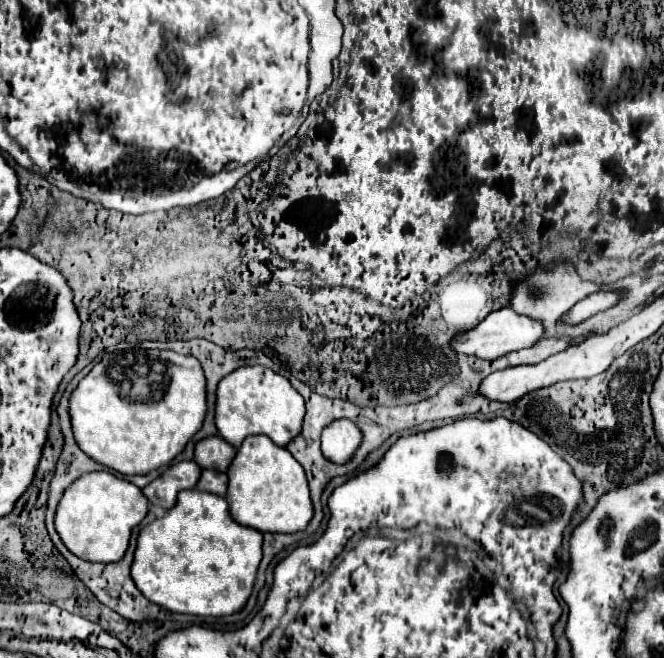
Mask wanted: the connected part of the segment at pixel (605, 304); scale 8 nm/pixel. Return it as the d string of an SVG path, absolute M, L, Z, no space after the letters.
M596 292L596 294L590 294L588 298L580 300L580 302L564 316L564 322L568 322L568 324L578 324L578 322L590 318L592 314L614 306L614 304L618 302L618 298L620 298L618 292Z

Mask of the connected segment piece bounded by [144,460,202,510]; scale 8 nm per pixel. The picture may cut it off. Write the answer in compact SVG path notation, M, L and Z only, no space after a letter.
M194 460L178 462L170 466L162 476L158 476L154 482L150 482L144 488L144 494L148 496L150 504L170 510L176 504L178 492L196 488L200 474L202 474L202 468Z

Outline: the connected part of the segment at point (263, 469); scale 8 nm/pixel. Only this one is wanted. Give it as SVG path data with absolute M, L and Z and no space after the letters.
M250 436L238 448L236 458L228 470L228 494L230 514L238 524L256 528L260 532L274 534L294 534L306 530L314 516L314 506L310 500L306 472L294 456L272 444L268 436Z

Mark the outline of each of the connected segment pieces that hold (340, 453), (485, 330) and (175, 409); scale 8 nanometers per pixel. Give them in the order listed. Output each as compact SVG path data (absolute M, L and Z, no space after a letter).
M348 418L334 420L322 432L322 454L334 464L346 464L360 448L362 430Z
M500 308L492 314L488 314L486 320L480 322L472 332L462 332L460 336L456 336L456 340L452 340L452 348L460 354L472 354L472 356L490 360L490 358L498 358L498 356L504 356L514 350L530 348L538 340L542 340L544 334L546 334L546 330L540 320L522 316L522 314L514 312L512 308Z
M172 350L108 352L70 398L72 430L80 448L124 476L168 466L202 428L206 410L206 378L200 362Z

